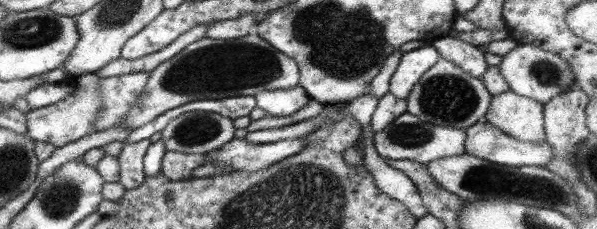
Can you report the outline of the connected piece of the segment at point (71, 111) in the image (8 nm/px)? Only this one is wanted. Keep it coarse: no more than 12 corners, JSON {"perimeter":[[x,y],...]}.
{"perimeter":[[92,74],[78,91],[24,113],[36,144],[60,148],[91,132],[101,108]]}

